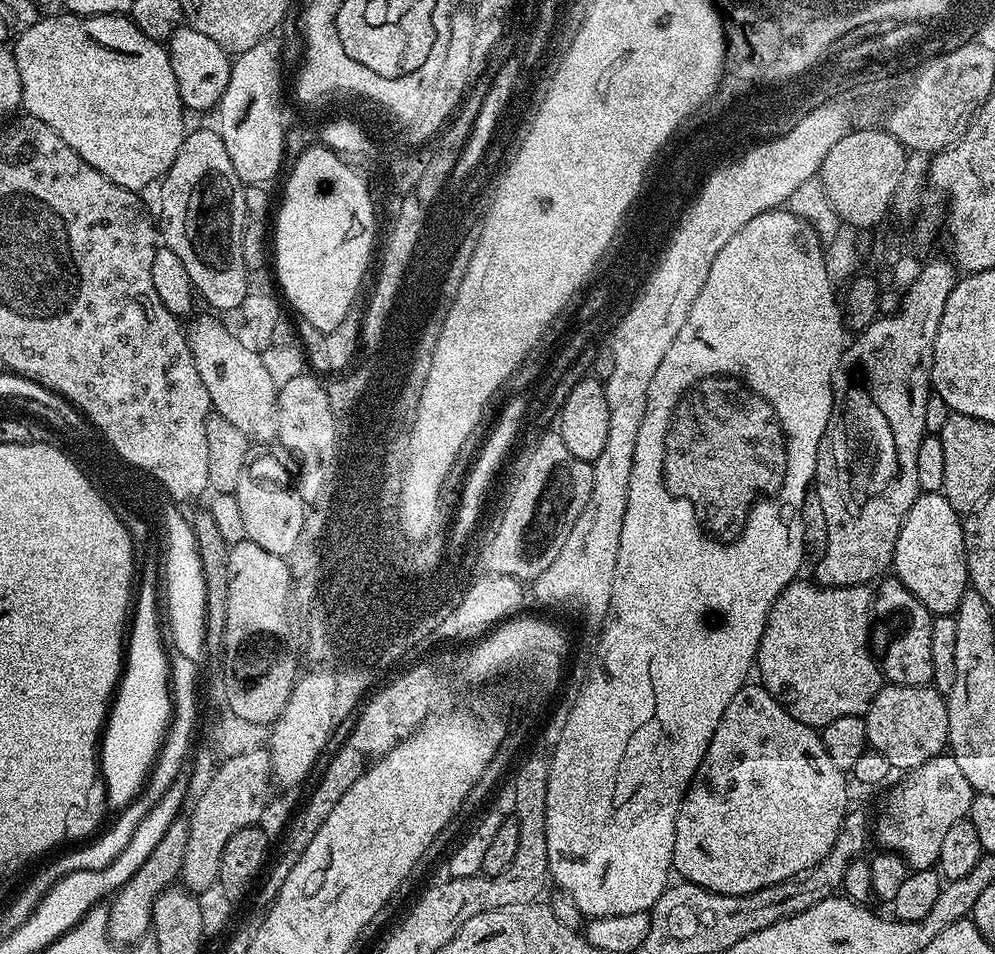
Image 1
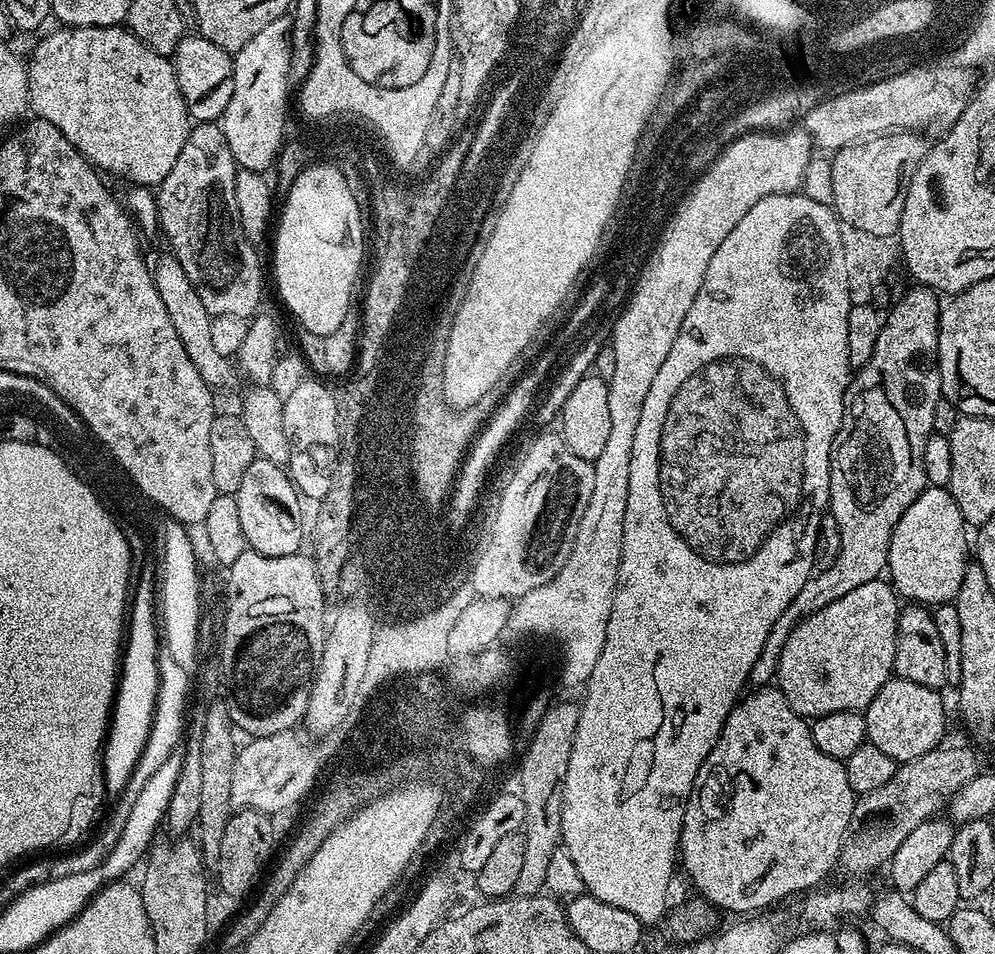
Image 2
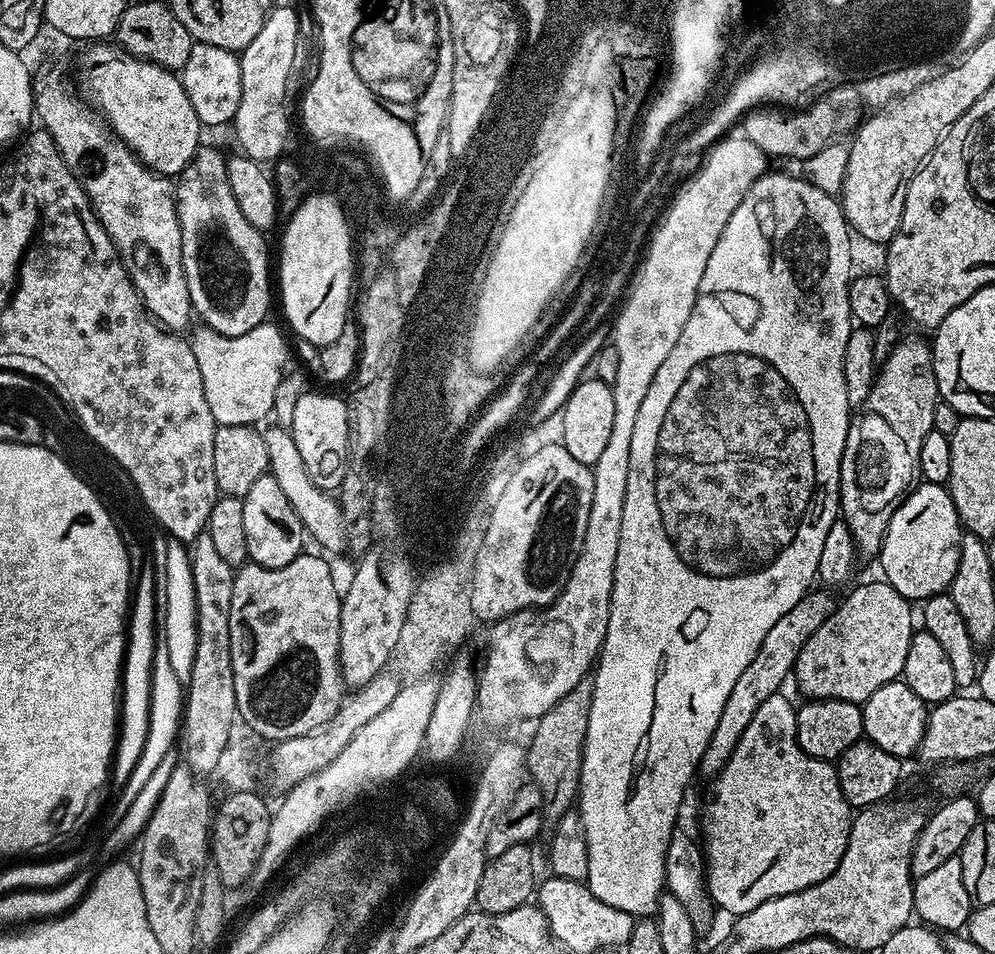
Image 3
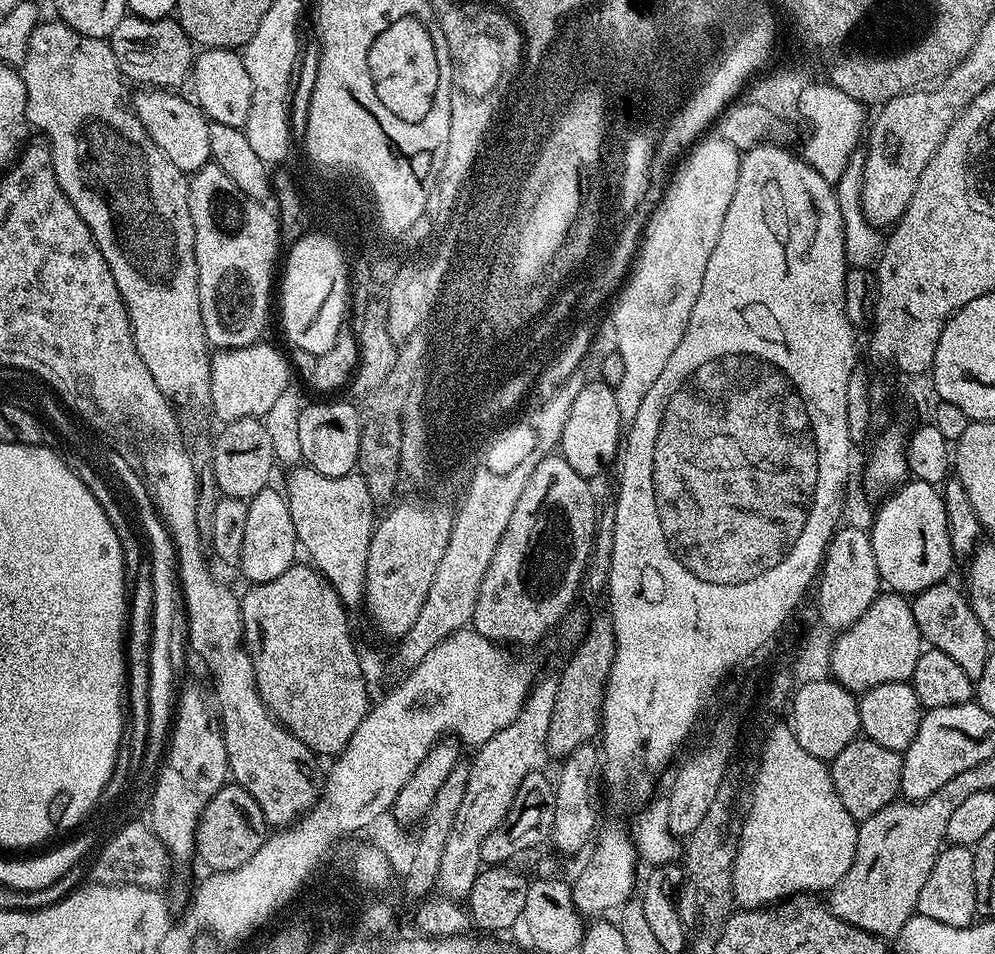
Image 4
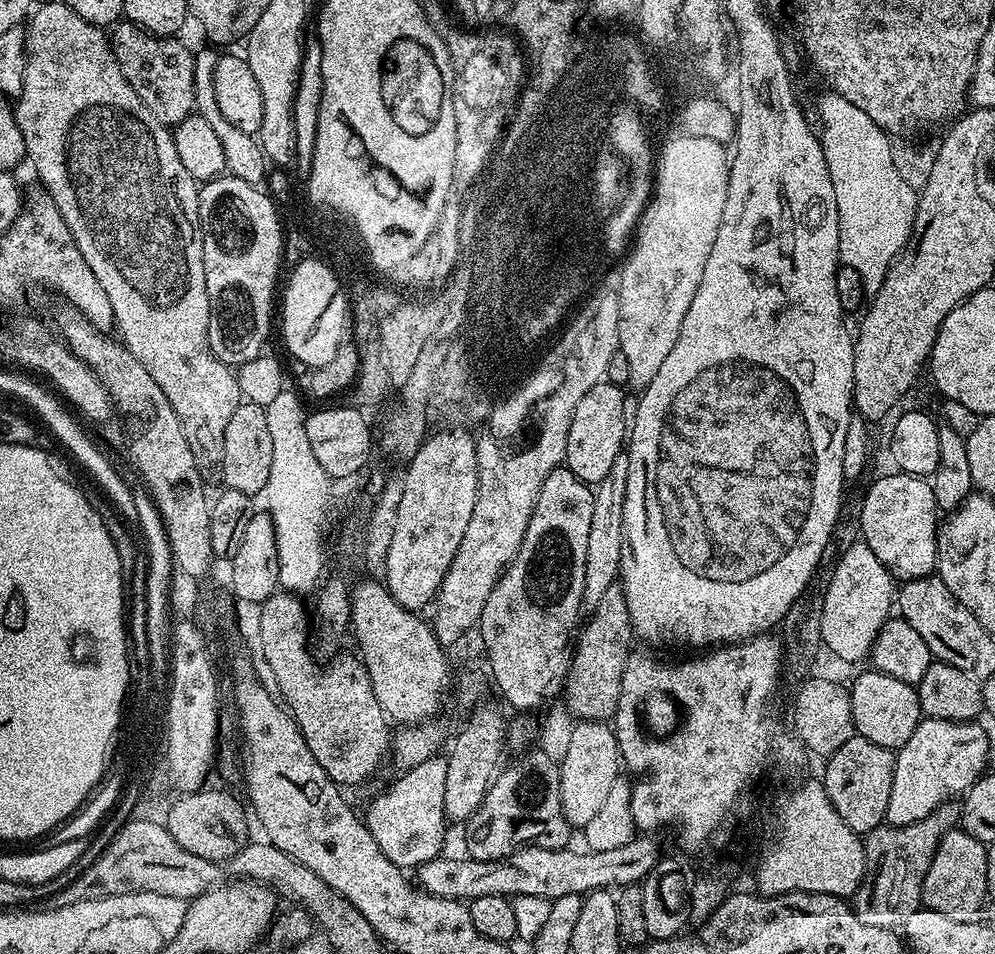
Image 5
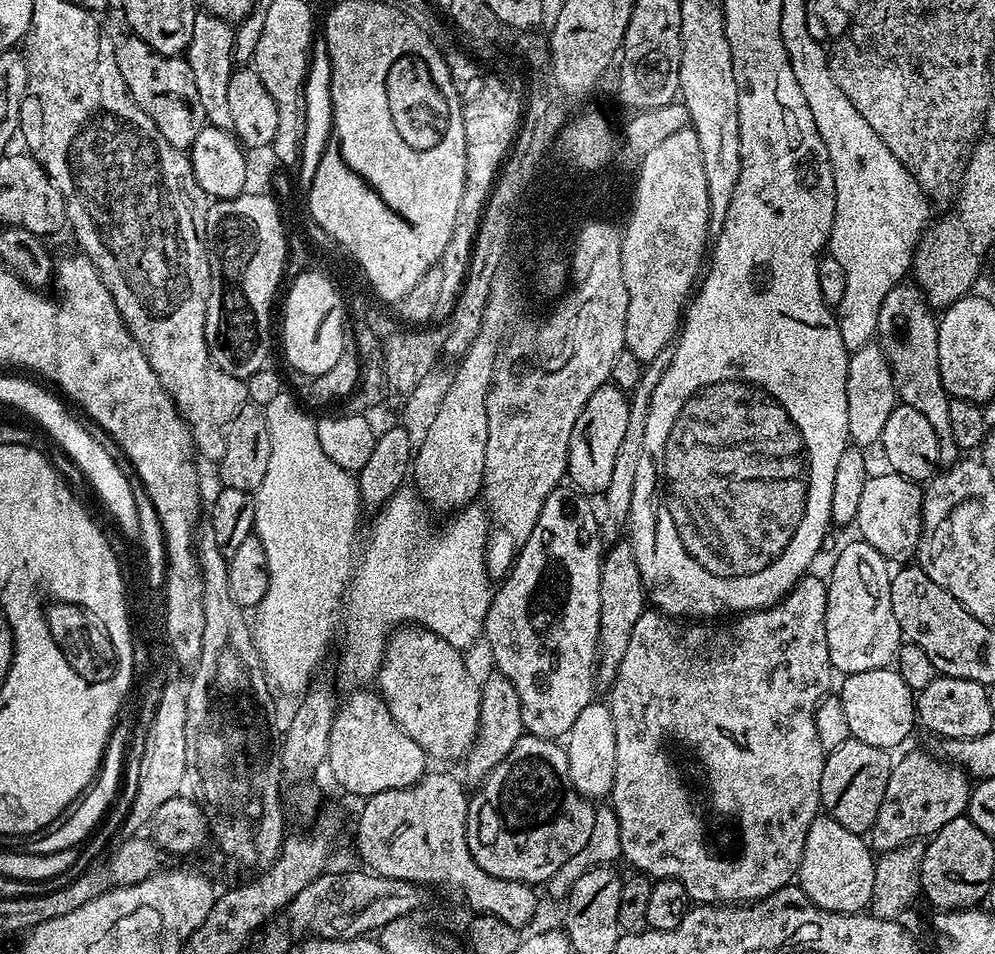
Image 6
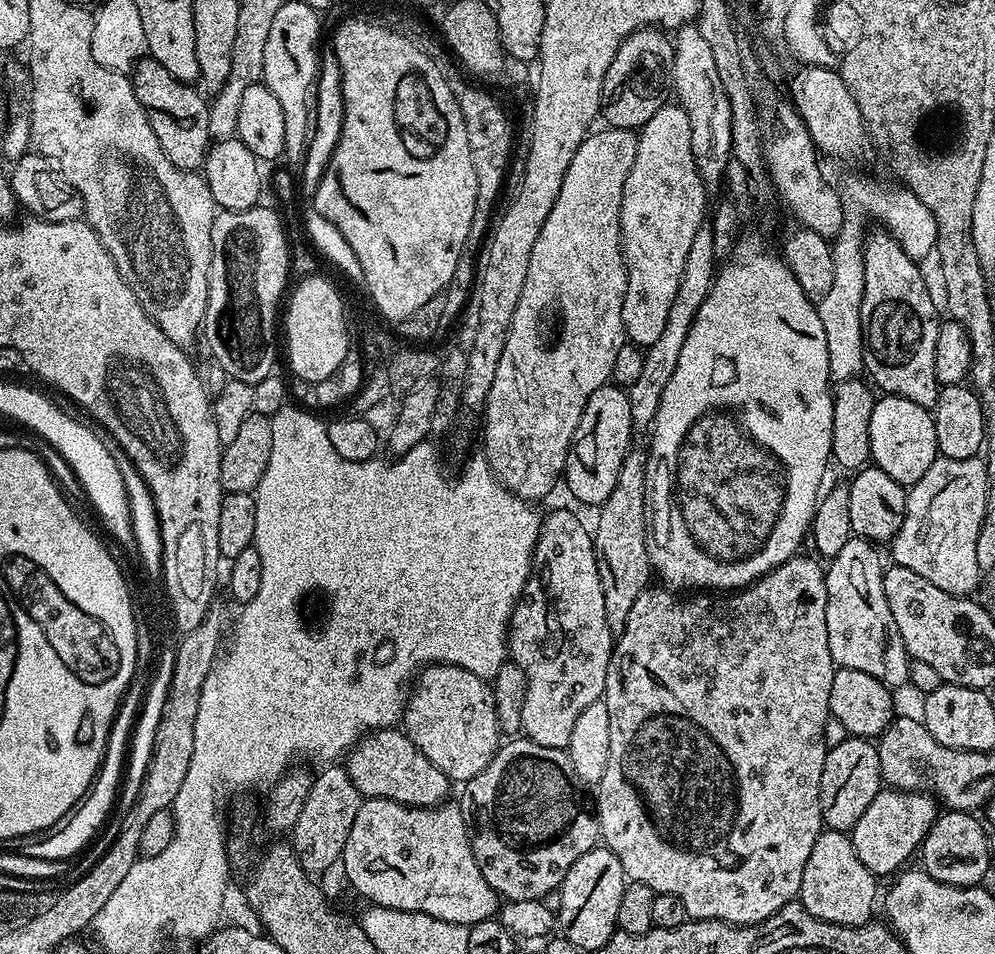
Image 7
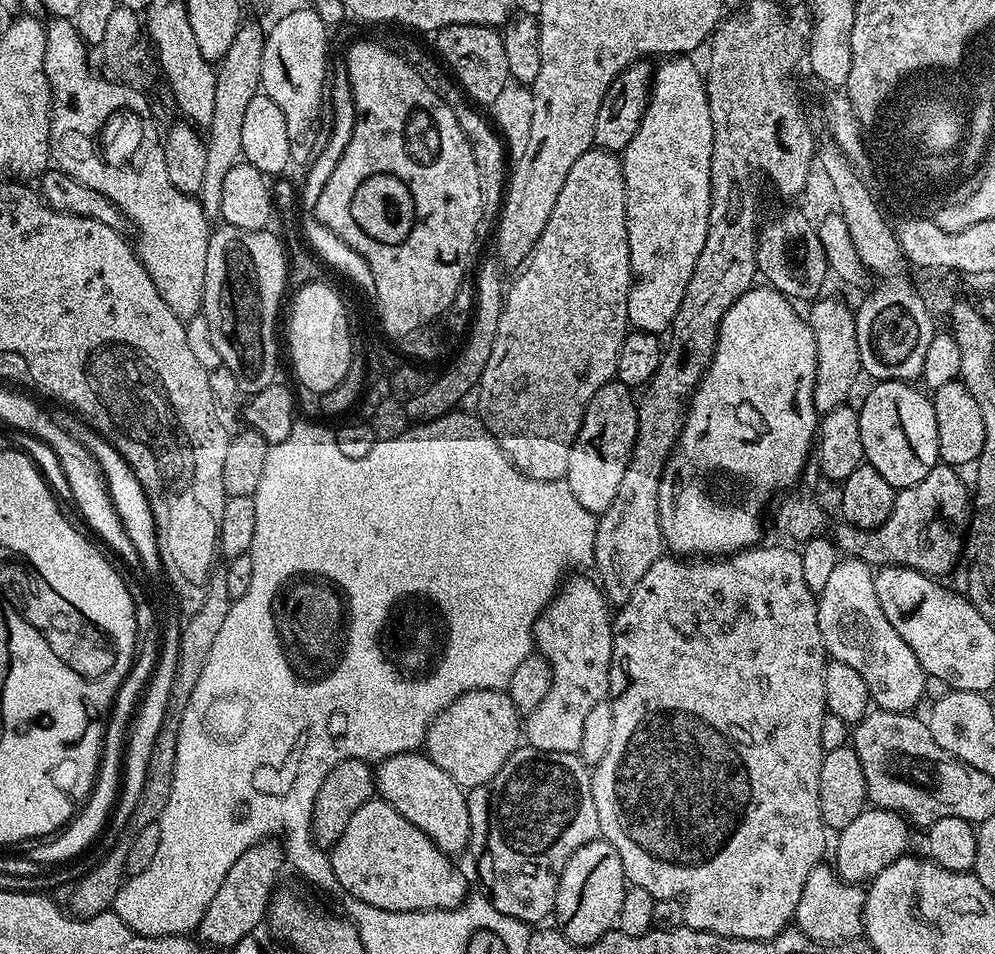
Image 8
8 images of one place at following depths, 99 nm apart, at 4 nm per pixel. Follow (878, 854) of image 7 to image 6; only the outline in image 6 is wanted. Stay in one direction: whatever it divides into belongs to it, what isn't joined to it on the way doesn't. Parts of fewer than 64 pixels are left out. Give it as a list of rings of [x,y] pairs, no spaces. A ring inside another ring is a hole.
[[[908,752],[901,760],[897,759],[893,763],[890,782],[886,782],[886,794],[882,798],[882,806],[878,810],[876,826],[870,833],[871,847],[877,853],[901,848],[903,844],[911,844],[921,838],[931,838],[938,830],[942,830],[942,826],[946,826],[946,822],[965,815],[970,791],[968,773],[947,759],[933,756],[928,752]]]

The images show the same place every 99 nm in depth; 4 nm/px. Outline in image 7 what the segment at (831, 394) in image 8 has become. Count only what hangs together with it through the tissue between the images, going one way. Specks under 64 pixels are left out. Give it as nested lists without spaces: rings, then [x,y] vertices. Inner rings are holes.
[[[848,176],[838,191],[844,221],[840,235],[831,241],[834,258],[834,286],[830,294],[818,302],[822,327],[826,330],[826,354],[830,354],[830,374],[833,381],[857,379],[864,372],[864,339],[862,338],[862,290],[864,289],[864,241],[866,229],[864,222],[877,220],[906,250],[912,260],[924,262],[933,255],[936,247],[936,223],[934,214],[922,206],[920,199],[907,188],[897,187],[897,192],[883,188],[876,180],[868,176]]]

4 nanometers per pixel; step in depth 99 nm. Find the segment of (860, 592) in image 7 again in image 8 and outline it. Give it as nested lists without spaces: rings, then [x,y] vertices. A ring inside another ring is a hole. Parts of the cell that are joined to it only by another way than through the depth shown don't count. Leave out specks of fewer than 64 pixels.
[[[842,558],[834,566],[834,574],[830,574],[824,589],[818,593],[818,630],[822,630],[825,653],[862,674],[871,703],[877,709],[911,713],[915,709],[912,707],[925,699],[924,671],[918,658],[914,658],[914,650],[902,642],[898,630],[894,630],[886,614],[882,614],[874,590],[875,581],[873,565],[865,560]]]

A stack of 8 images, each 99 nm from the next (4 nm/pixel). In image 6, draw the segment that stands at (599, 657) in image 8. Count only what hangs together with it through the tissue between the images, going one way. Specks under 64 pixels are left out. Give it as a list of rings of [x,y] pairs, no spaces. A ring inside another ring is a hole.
[[[561,486],[555,488],[542,502],[542,514],[538,514],[538,522],[530,534],[530,538],[520,547],[520,554],[516,563],[512,565],[511,572],[503,577],[504,584],[492,593],[492,605],[484,619],[483,639],[488,639],[488,648],[492,651],[492,660],[495,671],[501,672],[510,682],[514,682],[514,690],[518,690],[518,702],[522,702],[522,722],[525,733],[542,736],[545,738],[567,737],[574,724],[574,720],[588,704],[594,700],[592,687],[597,687],[596,665],[598,663],[598,634],[600,633],[600,603],[598,602],[598,590],[600,589],[600,561],[606,551],[600,537],[600,524],[598,512],[592,509],[592,504],[587,495],[575,486]]]

